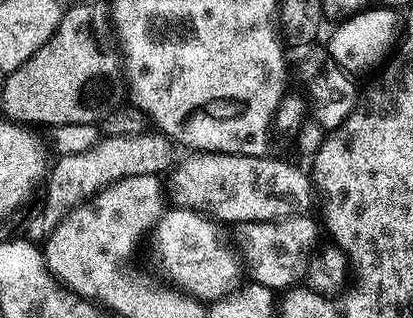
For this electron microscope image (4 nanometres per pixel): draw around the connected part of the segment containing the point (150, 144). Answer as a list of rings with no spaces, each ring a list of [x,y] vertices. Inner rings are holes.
[[[146,132],[129,136],[115,136],[114,138],[105,136],[98,140],[91,148],[87,148],[85,152],[60,155],[56,159],[57,163],[54,166],[52,163],[51,169],[48,171],[47,181],[44,183],[44,186],[46,185],[45,207],[42,208],[41,215],[30,224],[30,232],[41,234],[40,236],[52,234],[53,229],[68,216],[70,211],[81,205],[81,203],[89,201],[94,194],[105,189],[112,182],[118,182],[127,176],[143,176],[144,174],[164,175],[174,165],[175,157],[173,158],[173,150],[175,151],[174,143],[166,138],[164,134],[160,132]]]

